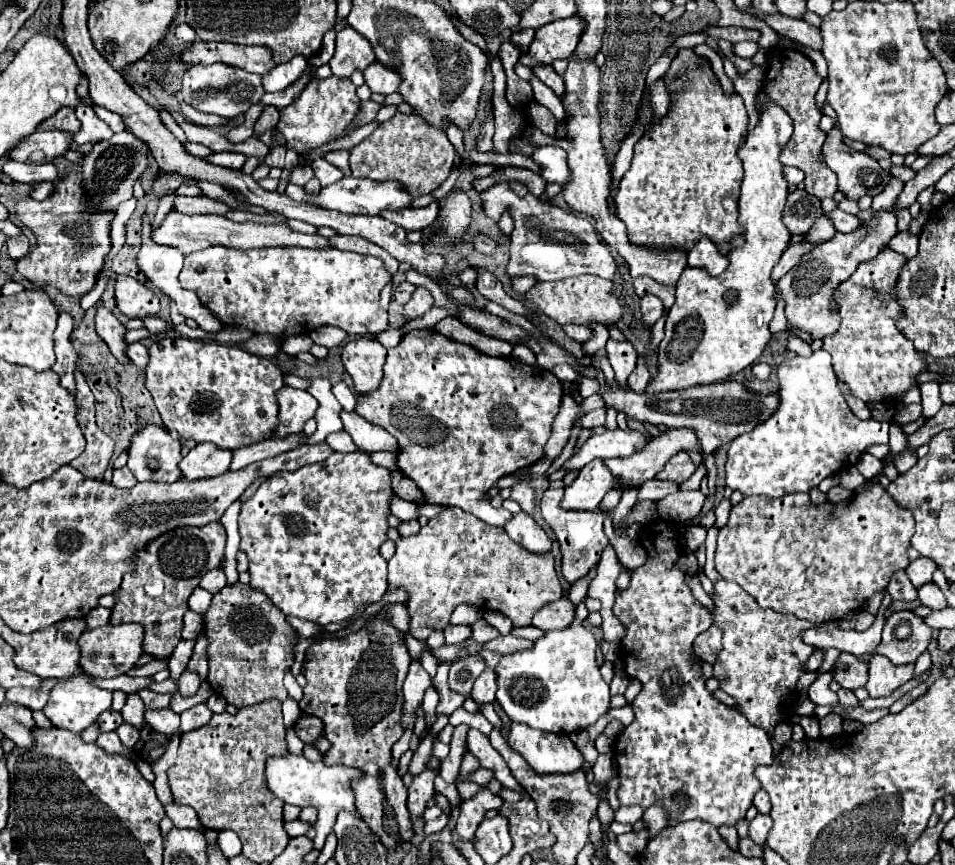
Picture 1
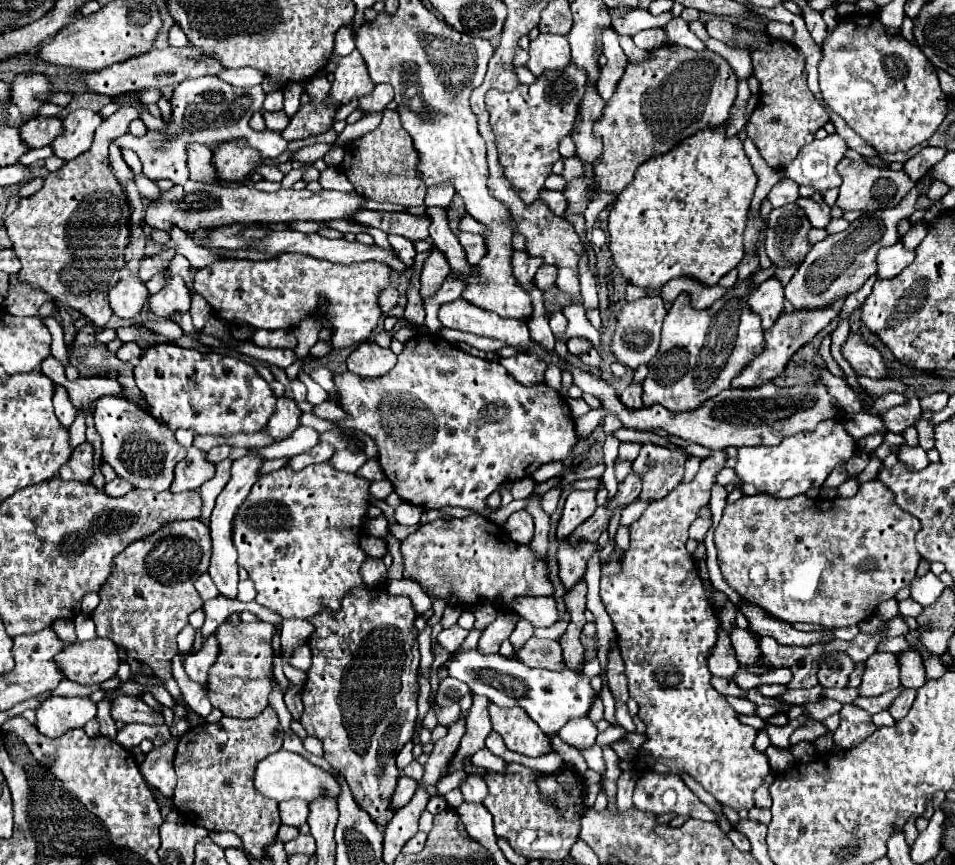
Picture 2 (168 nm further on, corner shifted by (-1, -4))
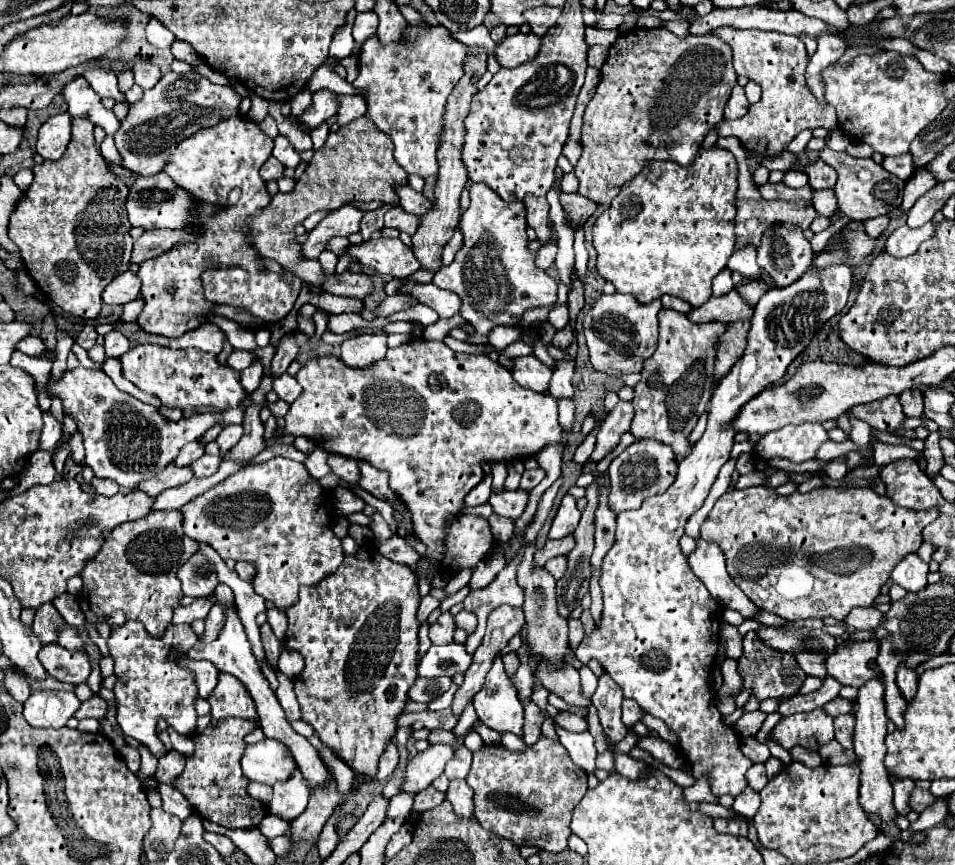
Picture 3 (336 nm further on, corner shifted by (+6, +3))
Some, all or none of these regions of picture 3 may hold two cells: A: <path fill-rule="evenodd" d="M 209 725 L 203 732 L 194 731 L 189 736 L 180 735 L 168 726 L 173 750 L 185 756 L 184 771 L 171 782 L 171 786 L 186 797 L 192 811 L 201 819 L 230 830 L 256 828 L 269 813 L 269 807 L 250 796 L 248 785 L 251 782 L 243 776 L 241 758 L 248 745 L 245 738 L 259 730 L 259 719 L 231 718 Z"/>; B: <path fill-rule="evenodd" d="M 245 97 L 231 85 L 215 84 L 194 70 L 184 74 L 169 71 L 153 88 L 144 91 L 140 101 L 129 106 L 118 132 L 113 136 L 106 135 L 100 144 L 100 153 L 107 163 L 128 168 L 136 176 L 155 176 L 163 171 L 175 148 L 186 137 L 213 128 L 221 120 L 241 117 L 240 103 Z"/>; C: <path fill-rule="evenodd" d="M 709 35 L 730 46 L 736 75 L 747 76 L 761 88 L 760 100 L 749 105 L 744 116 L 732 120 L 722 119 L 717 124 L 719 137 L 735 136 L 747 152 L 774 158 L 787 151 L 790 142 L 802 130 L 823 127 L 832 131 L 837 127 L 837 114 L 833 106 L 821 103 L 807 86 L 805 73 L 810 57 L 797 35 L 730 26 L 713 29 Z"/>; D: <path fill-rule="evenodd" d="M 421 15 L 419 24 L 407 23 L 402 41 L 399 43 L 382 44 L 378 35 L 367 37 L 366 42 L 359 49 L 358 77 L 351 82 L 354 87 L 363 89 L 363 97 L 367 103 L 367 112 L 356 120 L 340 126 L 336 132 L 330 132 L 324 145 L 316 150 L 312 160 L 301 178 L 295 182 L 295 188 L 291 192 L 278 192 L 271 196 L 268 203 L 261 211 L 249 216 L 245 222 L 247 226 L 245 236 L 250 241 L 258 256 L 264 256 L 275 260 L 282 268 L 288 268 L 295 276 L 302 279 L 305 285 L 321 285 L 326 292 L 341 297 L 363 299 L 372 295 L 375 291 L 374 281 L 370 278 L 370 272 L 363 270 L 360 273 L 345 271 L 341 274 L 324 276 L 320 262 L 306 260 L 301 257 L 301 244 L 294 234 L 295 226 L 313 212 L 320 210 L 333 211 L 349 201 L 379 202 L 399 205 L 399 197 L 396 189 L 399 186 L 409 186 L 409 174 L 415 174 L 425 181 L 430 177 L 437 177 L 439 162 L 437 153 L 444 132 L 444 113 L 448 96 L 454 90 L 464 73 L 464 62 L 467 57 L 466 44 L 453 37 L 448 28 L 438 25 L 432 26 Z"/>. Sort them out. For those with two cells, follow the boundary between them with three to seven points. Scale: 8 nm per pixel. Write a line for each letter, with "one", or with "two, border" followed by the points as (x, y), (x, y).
A: two, border (189, 735), (189, 739), (193, 743), (193, 750), (190, 755), (185, 757)
B: two, border (113, 136), (116, 151), (121, 165)
C: one
D: two, border (366, 114), (389, 137), (393, 144), (393, 158), (408, 175)

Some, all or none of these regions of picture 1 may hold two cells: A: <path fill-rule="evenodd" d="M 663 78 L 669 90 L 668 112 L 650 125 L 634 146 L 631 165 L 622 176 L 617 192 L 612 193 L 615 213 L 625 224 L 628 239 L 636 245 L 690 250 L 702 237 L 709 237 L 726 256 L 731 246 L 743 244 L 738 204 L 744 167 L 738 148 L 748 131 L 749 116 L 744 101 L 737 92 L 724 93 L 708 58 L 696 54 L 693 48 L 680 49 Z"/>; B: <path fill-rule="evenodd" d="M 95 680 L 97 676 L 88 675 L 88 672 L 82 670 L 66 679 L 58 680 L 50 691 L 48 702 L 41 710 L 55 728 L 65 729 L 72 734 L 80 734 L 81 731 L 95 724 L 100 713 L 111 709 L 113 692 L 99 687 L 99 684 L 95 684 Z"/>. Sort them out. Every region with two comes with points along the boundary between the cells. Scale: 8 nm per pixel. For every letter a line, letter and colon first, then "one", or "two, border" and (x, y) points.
A: one
B: one

